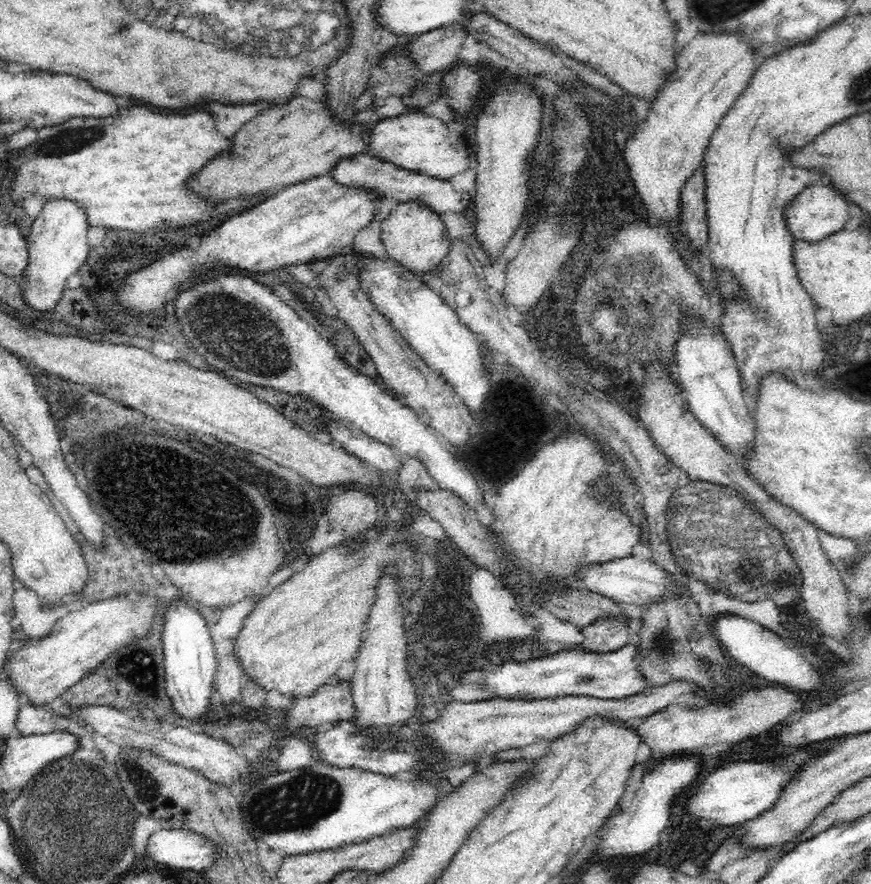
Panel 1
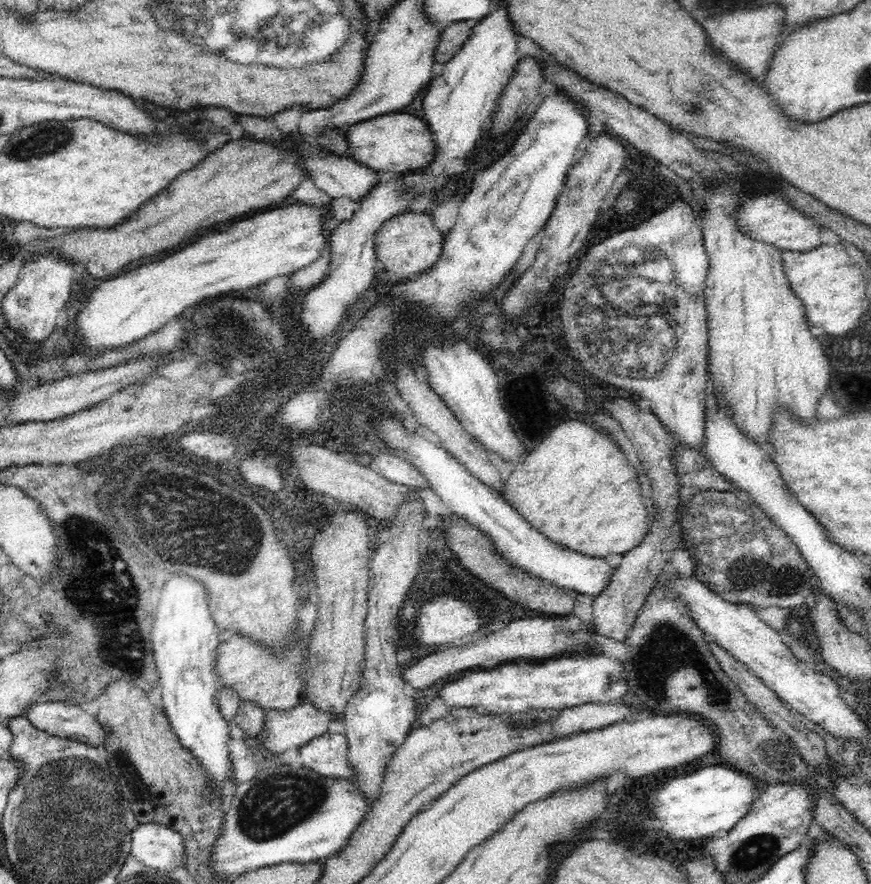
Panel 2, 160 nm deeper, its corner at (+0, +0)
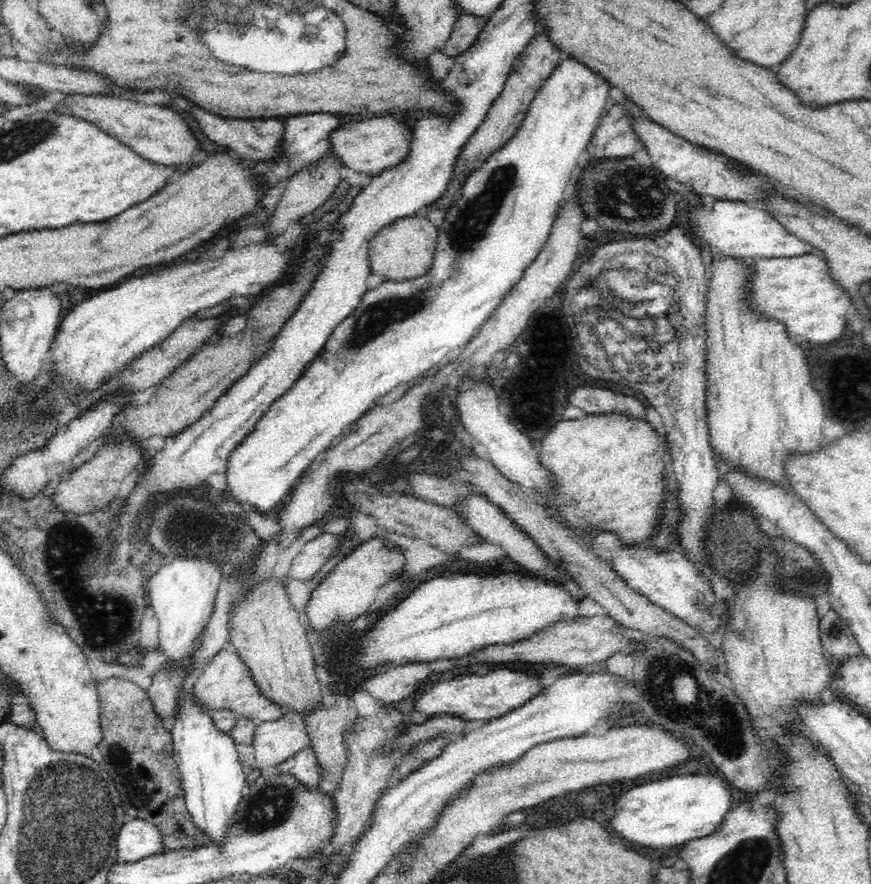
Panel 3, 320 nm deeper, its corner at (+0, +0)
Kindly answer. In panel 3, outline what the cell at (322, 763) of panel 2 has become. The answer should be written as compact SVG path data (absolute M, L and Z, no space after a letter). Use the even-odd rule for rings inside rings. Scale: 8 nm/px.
M309 746L281 762L276 767L275 774L289 774L307 789L315 788L318 781L321 781L316 755Z

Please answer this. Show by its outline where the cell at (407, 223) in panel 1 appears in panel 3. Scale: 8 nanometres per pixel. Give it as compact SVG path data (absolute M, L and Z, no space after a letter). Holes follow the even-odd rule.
M416 214L398 219L385 226L369 244L371 273L382 276L384 281L402 282L418 278L431 269L439 228L425 214Z

